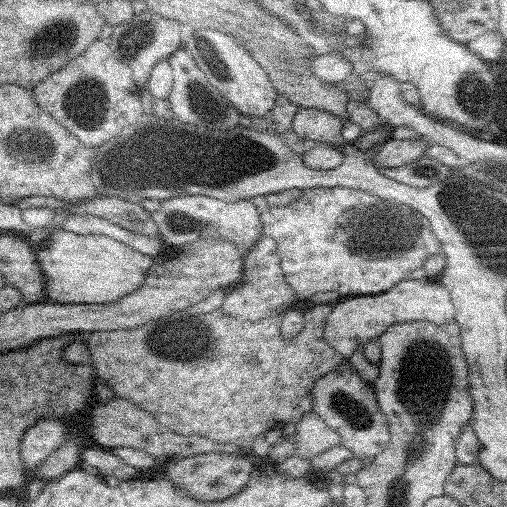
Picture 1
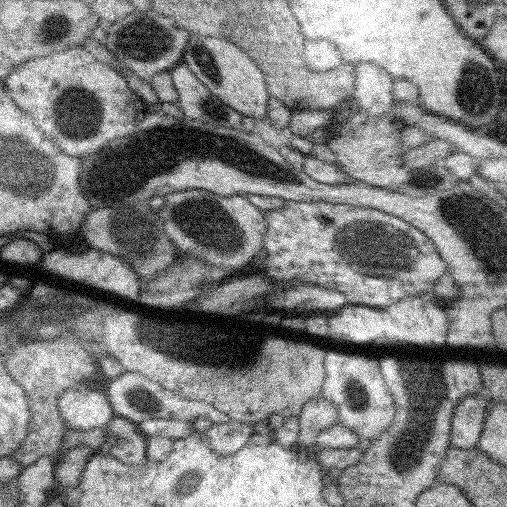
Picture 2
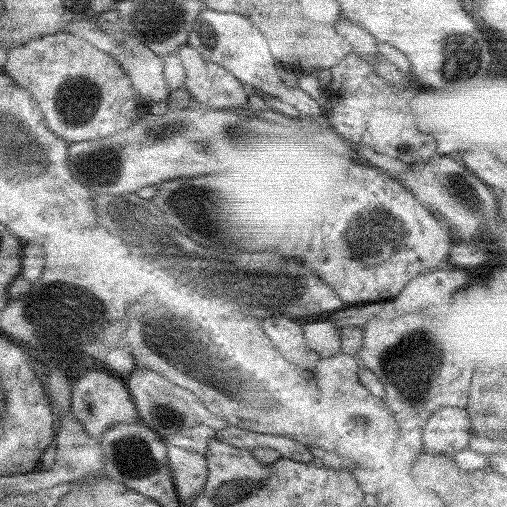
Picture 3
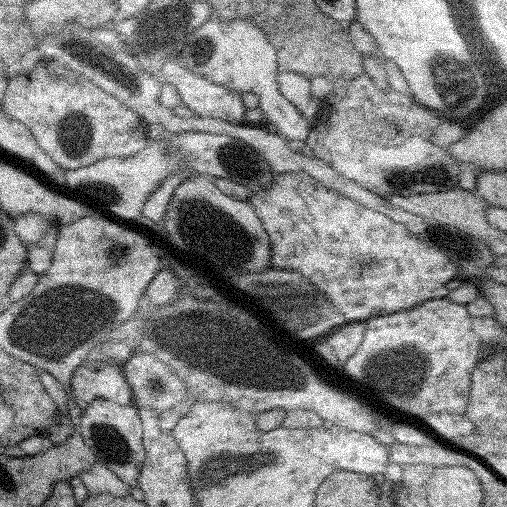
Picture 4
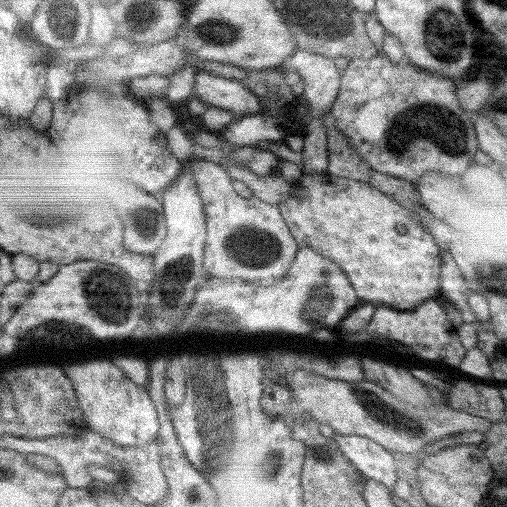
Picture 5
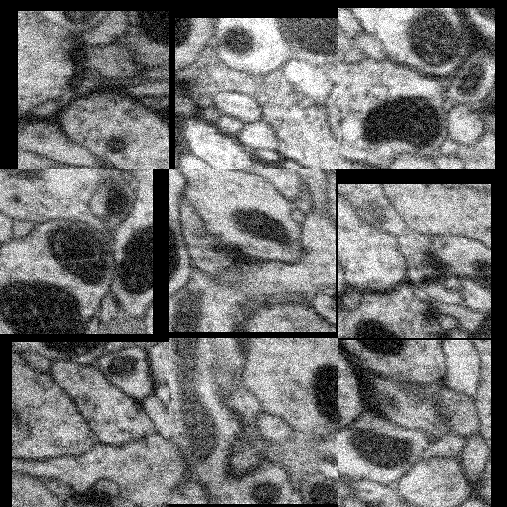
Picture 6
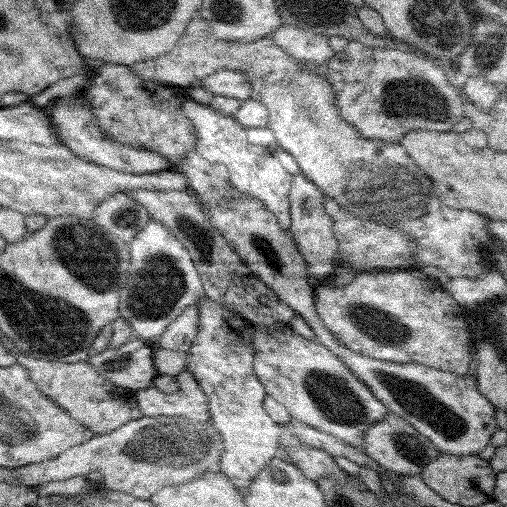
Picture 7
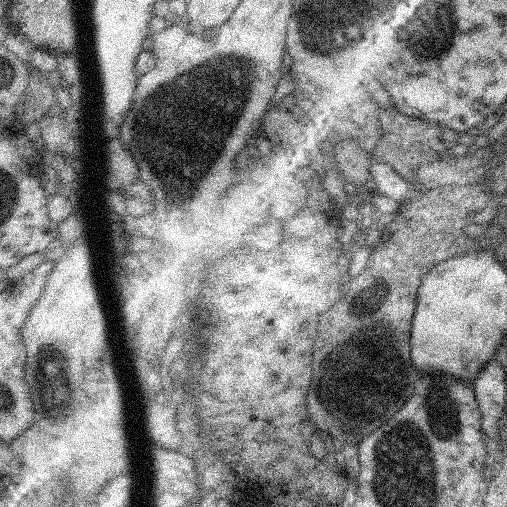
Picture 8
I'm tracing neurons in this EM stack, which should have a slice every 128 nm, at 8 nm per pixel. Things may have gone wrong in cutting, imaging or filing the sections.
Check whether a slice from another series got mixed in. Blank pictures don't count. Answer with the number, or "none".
8

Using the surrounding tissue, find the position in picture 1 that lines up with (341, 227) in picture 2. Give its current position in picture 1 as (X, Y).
(341, 211)

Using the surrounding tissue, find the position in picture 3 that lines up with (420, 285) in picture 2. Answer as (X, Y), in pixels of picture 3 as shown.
(423, 263)

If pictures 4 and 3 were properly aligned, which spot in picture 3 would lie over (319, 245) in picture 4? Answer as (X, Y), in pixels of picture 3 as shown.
(343, 218)

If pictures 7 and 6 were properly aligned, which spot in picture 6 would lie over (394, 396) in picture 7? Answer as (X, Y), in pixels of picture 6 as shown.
(375, 398)

